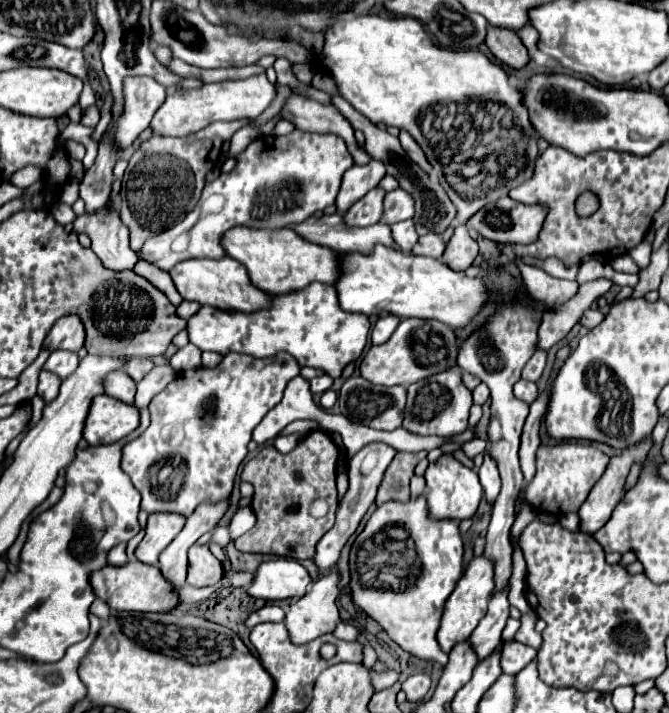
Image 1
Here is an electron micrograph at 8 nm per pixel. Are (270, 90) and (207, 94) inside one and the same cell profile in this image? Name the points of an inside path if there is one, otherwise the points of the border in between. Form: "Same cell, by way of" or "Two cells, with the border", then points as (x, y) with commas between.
Same cell, by way of (264, 98)

